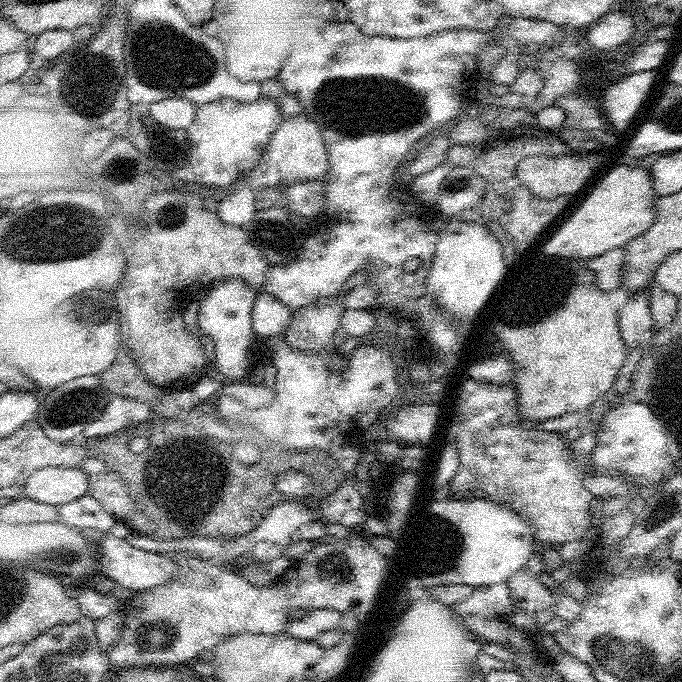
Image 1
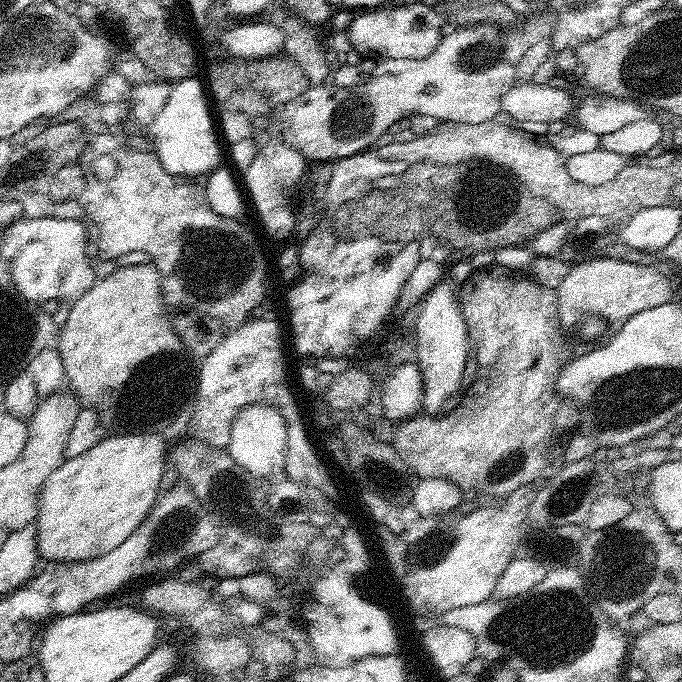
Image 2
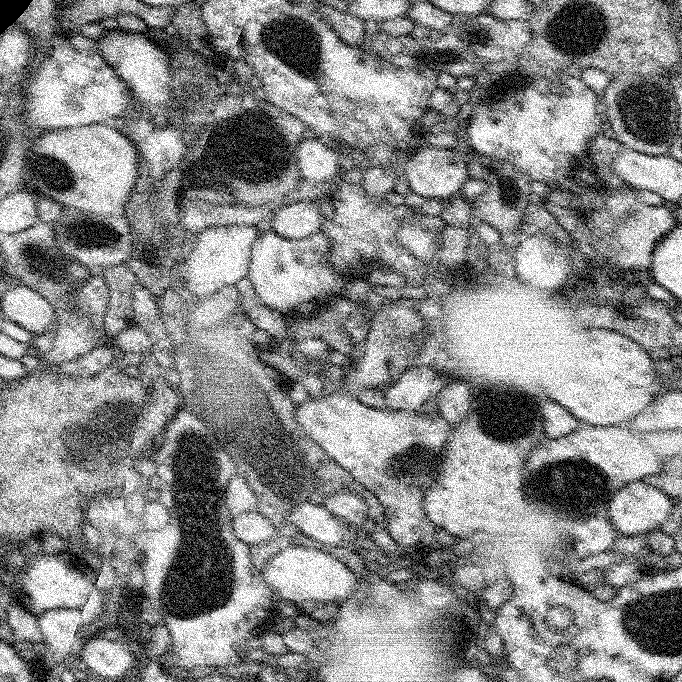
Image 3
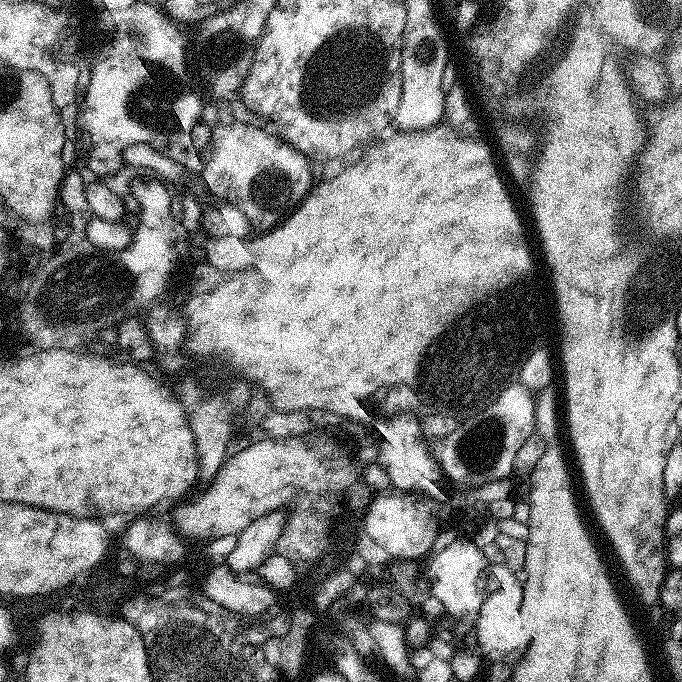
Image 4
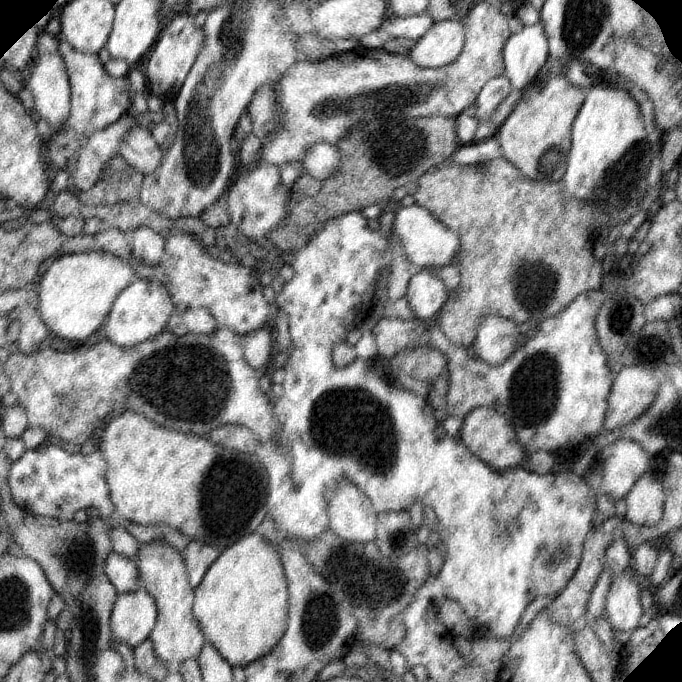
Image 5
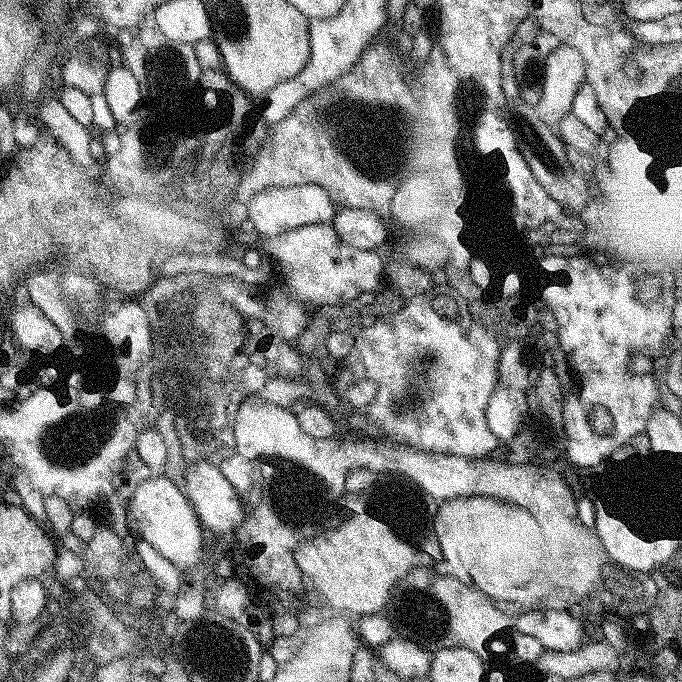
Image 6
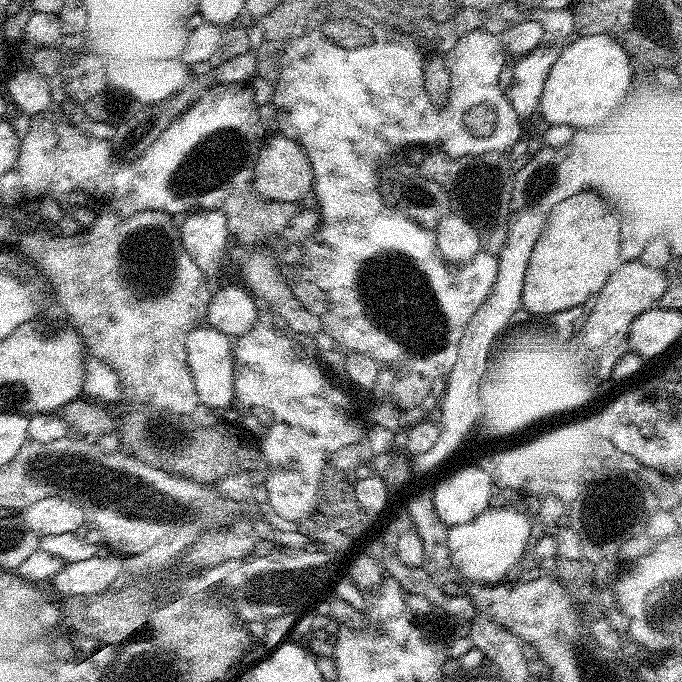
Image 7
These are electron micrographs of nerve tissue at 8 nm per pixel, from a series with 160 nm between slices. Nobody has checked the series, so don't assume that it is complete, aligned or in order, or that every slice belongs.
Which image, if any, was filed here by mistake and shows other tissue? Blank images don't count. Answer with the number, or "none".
4

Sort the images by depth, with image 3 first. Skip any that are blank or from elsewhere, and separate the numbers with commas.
3, 6, 7, 5, 2, 1

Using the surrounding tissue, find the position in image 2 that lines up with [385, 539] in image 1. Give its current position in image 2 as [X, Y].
[307, 156]

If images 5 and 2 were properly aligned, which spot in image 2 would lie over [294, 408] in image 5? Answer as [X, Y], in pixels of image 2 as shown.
[268, 351]

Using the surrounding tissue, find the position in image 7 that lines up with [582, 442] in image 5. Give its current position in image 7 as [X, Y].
[227, 88]

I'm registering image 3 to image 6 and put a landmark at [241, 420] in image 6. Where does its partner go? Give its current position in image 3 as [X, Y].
[333, 447]

